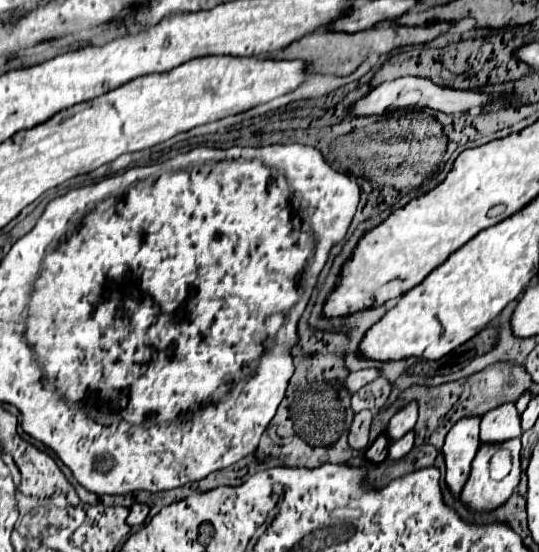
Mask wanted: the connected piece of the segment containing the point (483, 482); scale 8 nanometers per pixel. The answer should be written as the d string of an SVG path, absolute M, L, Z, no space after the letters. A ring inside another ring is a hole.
M519 438L507 440L505 444L481 444L471 464L471 476L461 492L461 498L473 510L493 510L499 504L505 504L513 494L515 486L519 484L519 474L521 474L519 452L521 452ZM497 448L511 448L513 452L513 470L499 482L491 480L489 476L489 460Z

